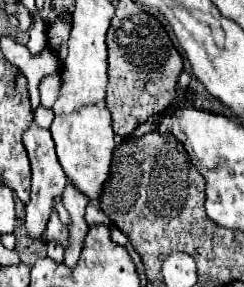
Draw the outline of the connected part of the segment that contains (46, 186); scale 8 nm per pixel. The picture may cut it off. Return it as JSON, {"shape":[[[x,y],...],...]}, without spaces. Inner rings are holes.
{"shape":[[[31,125],[25,133],[23,133],[23,141],[25,141],[25,149],[31,161],[31,171],[33,171],[33,183],[31,183],[31,201],[29,205],[25,205],[27,209],[27,217],[25,217],[25,227],[29,237],[33,237],[35,241],[41,241],[45,229],[47,229],[47,219],[51,215],[51,207],[53,207],[53,199],[63,195],[63,189],[67,185],[67,177],[57,161],[55,155],[55,145],[53,145],[53,137],[47,129],[41,129],[37,125]]]}

